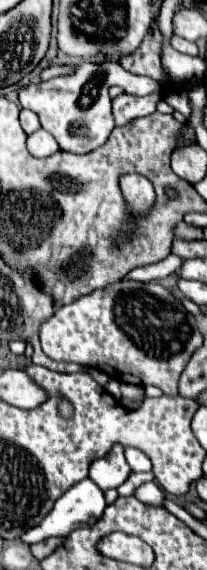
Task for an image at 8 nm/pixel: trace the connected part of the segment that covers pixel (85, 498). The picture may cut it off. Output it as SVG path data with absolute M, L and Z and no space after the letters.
M82 479L66 489L66 495L56 501L50 515L38 527L26 531L22 541L32 545L48 537L66 537L78 525L94 525L104 507L104 491L92 479Z

